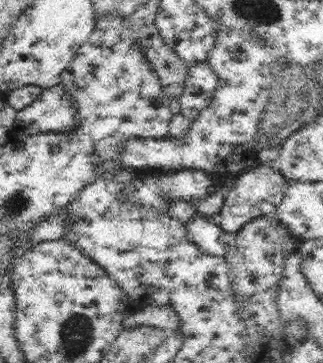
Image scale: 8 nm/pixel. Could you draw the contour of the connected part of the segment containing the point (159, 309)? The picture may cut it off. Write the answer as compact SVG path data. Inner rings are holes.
M150 304L144 306L142 310L138 310L134 315L131 315L124 320L125 328L148 325L161 329L165 329L168 332L174 331L180 326L179 314L168 304Z

